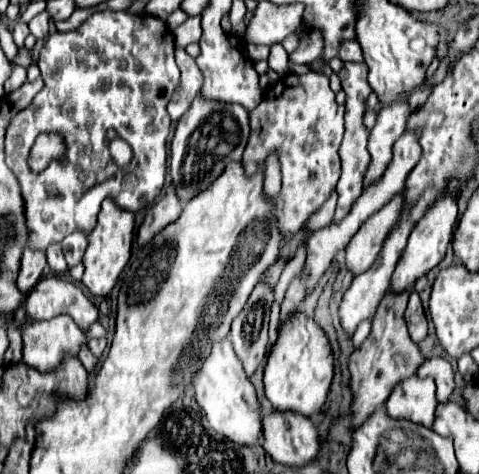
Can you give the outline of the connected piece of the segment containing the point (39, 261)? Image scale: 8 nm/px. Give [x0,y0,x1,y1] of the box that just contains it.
[18,249,46,293]

